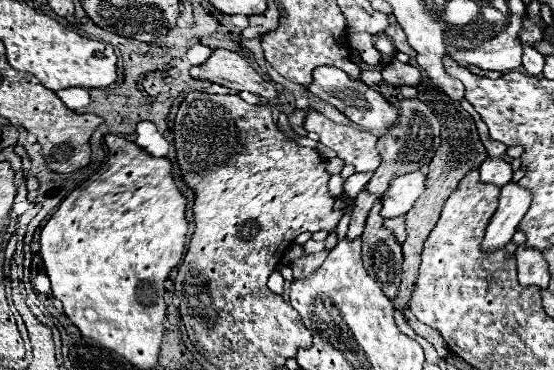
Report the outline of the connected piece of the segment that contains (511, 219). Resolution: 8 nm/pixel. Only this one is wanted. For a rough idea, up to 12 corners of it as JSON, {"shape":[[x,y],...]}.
{"shape":[[503,185],[483,249],[507,245],[531,205],[531,193]]}

